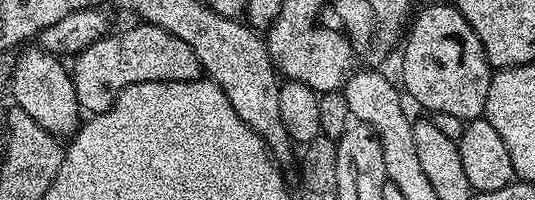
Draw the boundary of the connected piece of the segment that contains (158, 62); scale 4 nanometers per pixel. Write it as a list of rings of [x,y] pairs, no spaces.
[[[144,21],[126,31],[114,30],[95,45],[83,49],[71,63],[75,85],[75,97],[82,112],[90,116],[101,115],[111,109],[113,100],[123,89],[151,81],[191,81],[202,78],[201,62],[195,57],[195,49],[187,45],[175,33]]]

